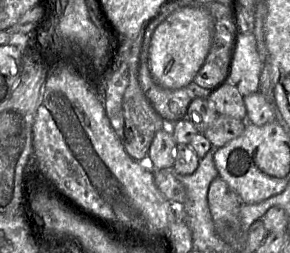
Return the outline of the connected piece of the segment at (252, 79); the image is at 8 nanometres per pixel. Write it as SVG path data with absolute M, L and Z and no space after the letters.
M239 33L226 82L236 86L242 96L246 97L259 91L262 70L263 60L258 54L255 34Z

